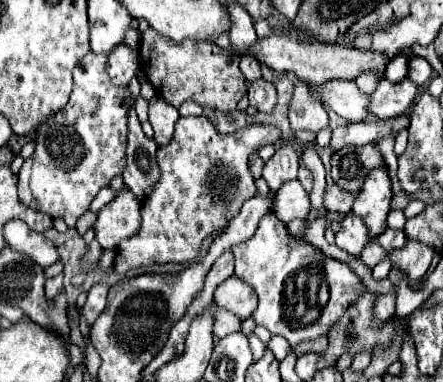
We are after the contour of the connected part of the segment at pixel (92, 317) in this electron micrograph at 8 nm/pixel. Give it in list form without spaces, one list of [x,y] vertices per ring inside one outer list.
[[[96,283],[88,291],[88,299],[86,299],[86,305],[84,305],[82,311],[84,311],[84,317],[90,325],[94,325],[98,315],[104,311],[106,297],[108,297],[108,285],[106,283]]]

